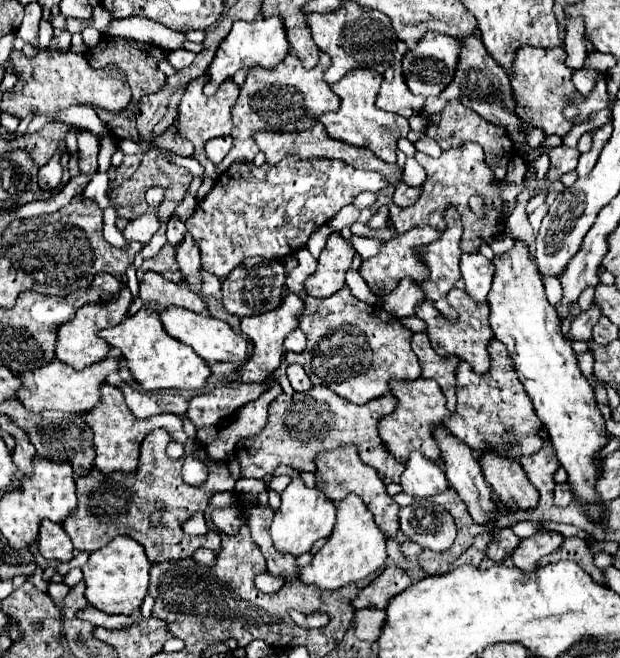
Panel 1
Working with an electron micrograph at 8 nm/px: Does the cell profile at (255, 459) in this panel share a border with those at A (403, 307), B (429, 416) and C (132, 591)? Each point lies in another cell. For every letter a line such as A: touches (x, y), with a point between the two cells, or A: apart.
A: apart
B: touches (380, 436)
C: apart

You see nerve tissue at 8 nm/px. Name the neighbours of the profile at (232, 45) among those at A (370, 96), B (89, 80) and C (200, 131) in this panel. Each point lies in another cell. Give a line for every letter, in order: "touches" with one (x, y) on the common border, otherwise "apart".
A: apart
B: apart
C: touches (218, 86)

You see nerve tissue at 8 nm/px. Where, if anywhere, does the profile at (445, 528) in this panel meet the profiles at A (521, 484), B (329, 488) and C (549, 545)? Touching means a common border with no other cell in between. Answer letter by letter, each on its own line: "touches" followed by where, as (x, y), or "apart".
A: apart
B: touches (398, 521)
C: apart

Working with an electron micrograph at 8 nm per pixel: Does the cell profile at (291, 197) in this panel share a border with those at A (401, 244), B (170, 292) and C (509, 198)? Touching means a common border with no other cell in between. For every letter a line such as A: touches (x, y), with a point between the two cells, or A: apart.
A: apart
B: apart
C: touches (339, 211)

